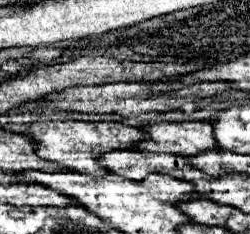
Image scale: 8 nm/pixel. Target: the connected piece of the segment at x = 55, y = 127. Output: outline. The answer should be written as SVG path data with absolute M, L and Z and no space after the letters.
M35 122L27 134L39 144L39 158L71 166L73 170L91 174L95 178L109 172L97 162L101 154L111 150L129 150L137 142L143 142L143 130L131 128L123 122Z

